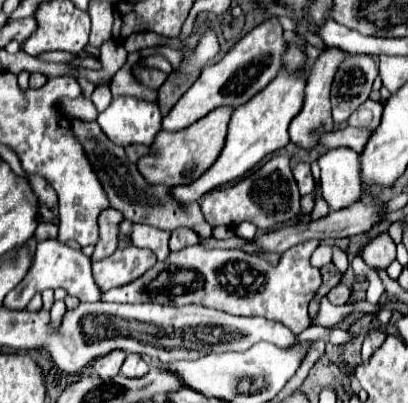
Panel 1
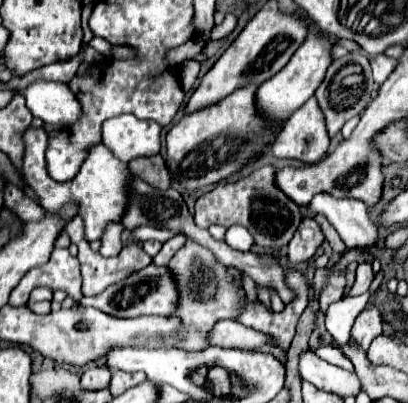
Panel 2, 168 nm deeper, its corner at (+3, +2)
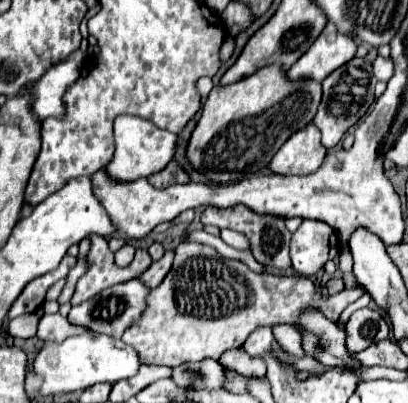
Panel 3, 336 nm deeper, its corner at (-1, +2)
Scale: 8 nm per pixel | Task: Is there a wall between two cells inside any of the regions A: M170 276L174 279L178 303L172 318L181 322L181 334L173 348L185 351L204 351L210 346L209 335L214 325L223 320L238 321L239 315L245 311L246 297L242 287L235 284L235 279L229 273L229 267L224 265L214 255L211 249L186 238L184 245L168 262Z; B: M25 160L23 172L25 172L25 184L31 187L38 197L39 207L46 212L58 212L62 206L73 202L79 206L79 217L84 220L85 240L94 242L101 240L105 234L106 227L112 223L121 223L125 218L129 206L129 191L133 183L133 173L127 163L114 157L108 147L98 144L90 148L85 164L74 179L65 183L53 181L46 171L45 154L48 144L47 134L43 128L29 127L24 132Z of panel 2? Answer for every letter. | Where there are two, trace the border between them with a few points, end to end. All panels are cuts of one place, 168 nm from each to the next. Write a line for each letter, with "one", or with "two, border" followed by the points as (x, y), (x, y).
A: one
B: one

